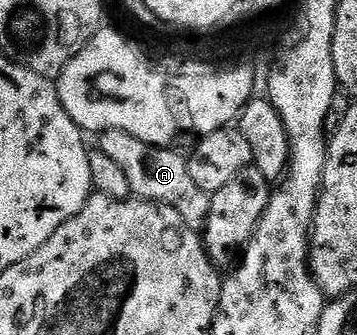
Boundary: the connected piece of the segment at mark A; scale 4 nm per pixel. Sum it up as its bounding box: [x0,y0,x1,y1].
[99,130,211,231]

